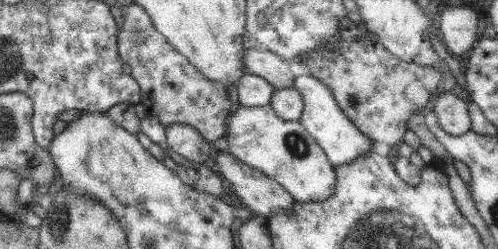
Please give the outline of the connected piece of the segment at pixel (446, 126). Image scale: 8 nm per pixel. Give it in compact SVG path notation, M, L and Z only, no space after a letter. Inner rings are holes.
M449 90L439 91L430 106L445 133L460 136L471 130L468 104Z

